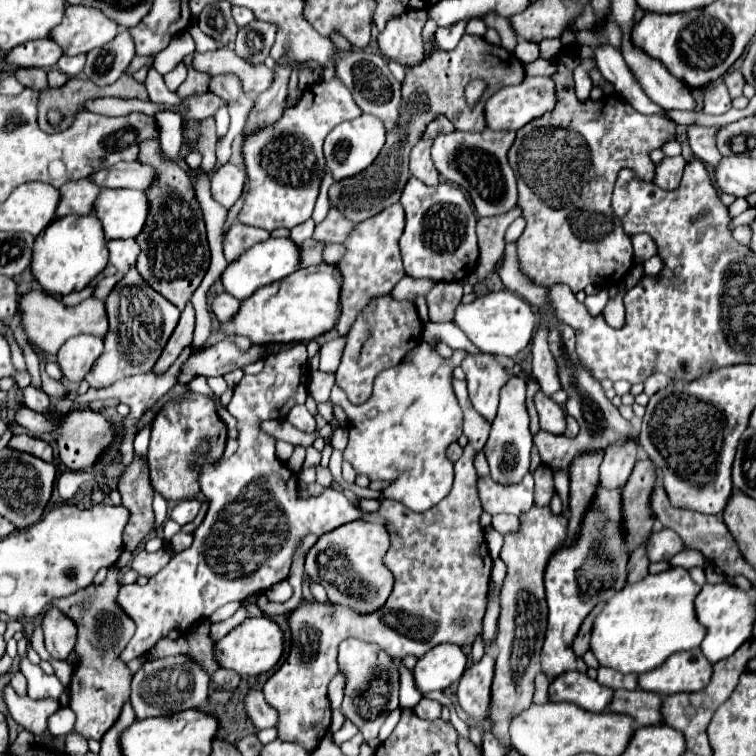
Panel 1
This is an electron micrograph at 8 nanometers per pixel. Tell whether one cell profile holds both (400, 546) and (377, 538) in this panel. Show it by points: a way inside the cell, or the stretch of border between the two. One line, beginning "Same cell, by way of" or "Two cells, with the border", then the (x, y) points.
Two cells, with the border (388, 600), (393, 591), (394, 576), (384, 565), (383, 558), (390, 546), (390, 536), (384, 521), (377, 517)

